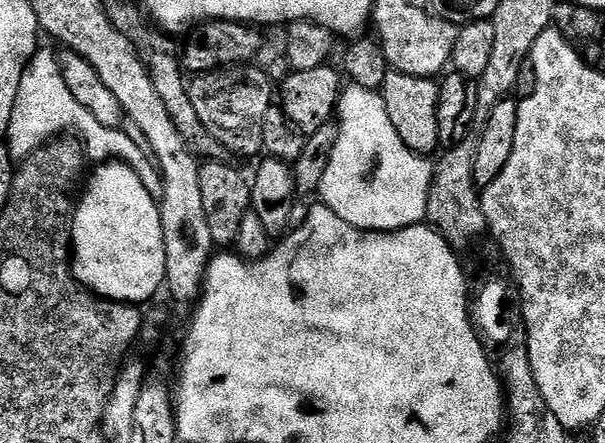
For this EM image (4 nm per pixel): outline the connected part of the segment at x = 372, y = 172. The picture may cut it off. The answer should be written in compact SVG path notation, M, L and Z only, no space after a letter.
M348 84L339 96L337 128L339 134L318 191L327 211L369 233L392 233L406 225L424 224L433 165L401 143L381 94Z

